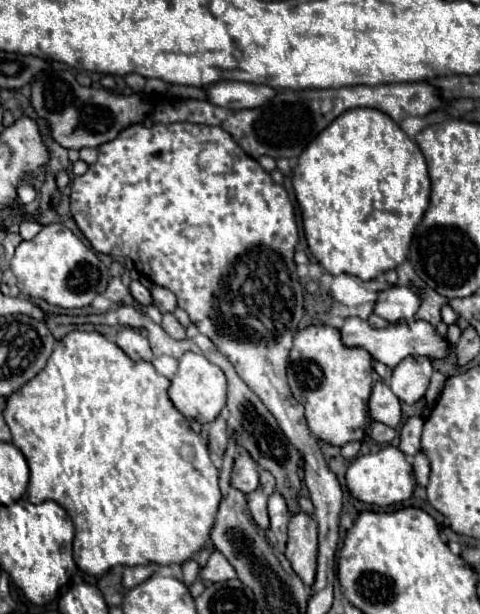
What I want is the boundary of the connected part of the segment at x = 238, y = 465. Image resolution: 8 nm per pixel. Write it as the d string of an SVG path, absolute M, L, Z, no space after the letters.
M242 457L234 461L232 473L230 473L230 485L242 493L252 493L258 487L258 471L256 463L250 457Z

